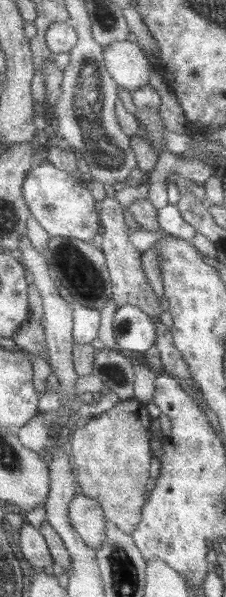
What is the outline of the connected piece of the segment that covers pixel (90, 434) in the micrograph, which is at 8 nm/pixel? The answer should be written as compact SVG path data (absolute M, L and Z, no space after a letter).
M136 399L119 401L100 415L69 428L66 439L70 443L69 458L74 462L74 478L82 494L99 502L105 520L132 534L140 522L141 506L149 497L146 480L152 457L148 447L150 420L145 404Z

